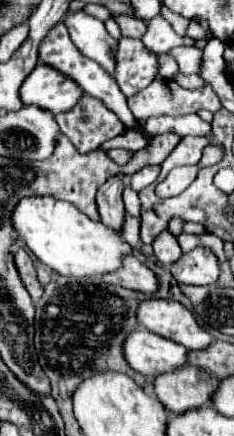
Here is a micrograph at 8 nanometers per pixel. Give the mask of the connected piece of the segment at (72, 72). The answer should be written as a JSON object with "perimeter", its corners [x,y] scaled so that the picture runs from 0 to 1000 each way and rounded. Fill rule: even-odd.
{"perimeter":[[[269,50],[235,55],[235,60],[201,73],[201,83],[175,92],[175,101],[167,101],[167,142],[192,147],[192,151],[209,151],[209,156],[235,156],[235,161],[261,165],[269,174],[286,174],[295,183],[312,183],[321,193],[338,193],[338,202],[346,202],[355,211],[372,211],[372,216],[423,225],[440,239],[457,239],[457,248],[474,248],[474,252],[517,271],[517,280],[526,280],[543,294],[568,294],[568,275],[577,275],[577,271],[568,271],[560,252],[543,248],[534,220],[509,216],[509,197],[491,193],[491,183],[466,174],[466,165],[457,165],[440,151],[423,151],[423,147],[397,142],[397,138],[372,138],[372,133],[321,110],[321,101],[303,96],[295,73],[286,73],[286,64],[278,64]]]}

